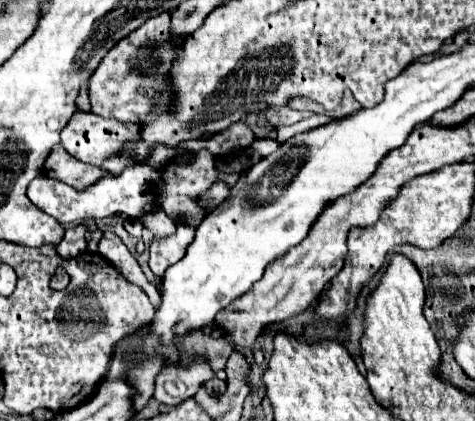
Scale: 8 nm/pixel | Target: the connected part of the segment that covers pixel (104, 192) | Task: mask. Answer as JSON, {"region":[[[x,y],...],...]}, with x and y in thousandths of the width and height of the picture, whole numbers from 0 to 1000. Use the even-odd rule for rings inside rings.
{"region":[[[312,390],[265,399],[248,423],[219,418],[215,428],[198,432],[194,442],[181,442],[177,451],[160,451],[122,428],[101,428],[101,418],[88,413],[88,418],[76,418],[76,428],[67,428],[67,437],[59,442],[59,470],[76,494],[118,518],[126,532],[143,537],[173,523],[232,518],[248,504],[261,504],[261,513],[269,518],[295,518],[324,499],[324,475],[328,475],[328,461],[341,451],[341,437],[345,437],[341,409]],[[324,442],[328,442],[328,461],[320,456]]]}

